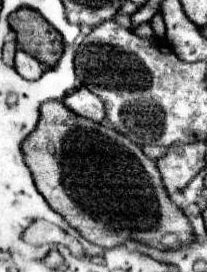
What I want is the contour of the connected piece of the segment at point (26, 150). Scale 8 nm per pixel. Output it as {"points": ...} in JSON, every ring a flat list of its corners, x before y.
{"points":[[45,101,41,119,21,145,25,165,45,201,85,239,115,247,127,239,177,249,191,239,191,225,169,199,155,163,119,131,71,113,61,101]]}

